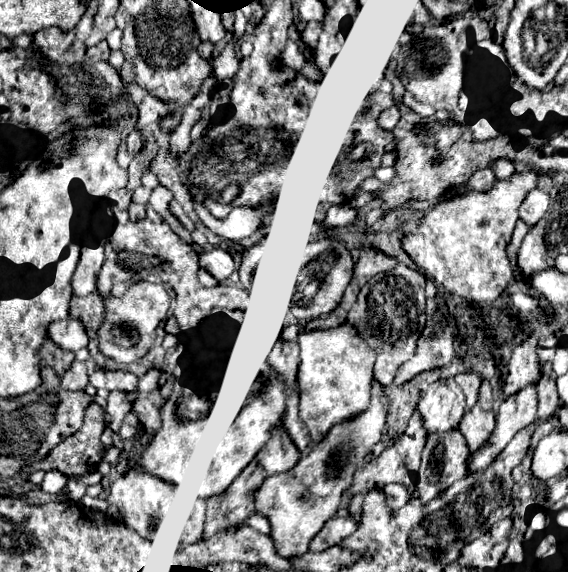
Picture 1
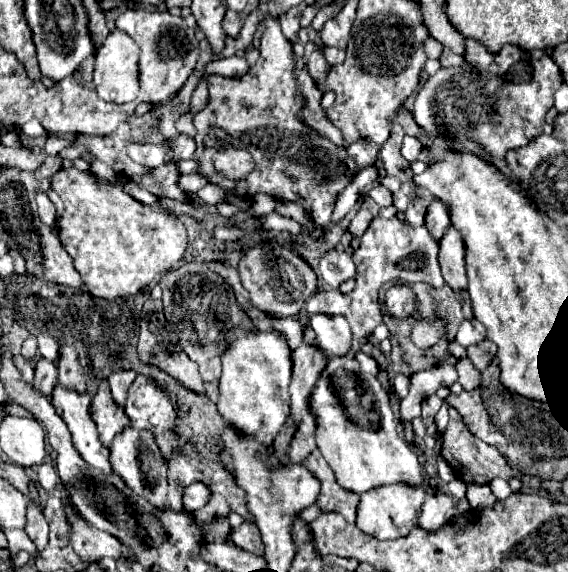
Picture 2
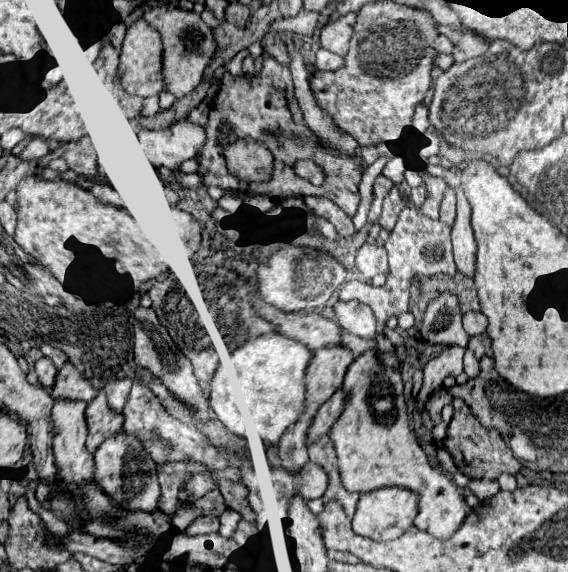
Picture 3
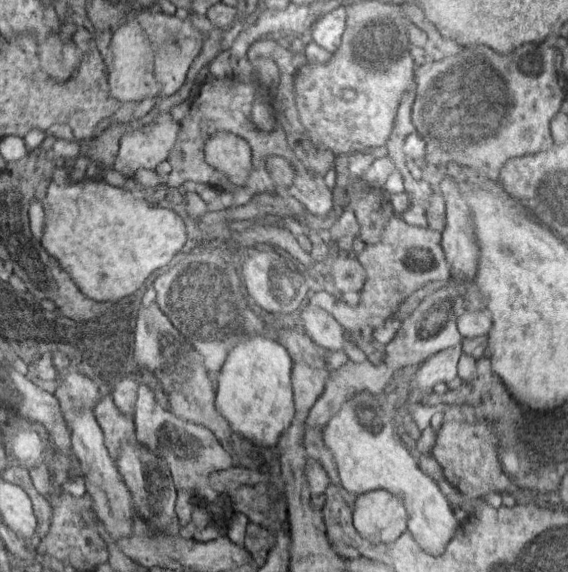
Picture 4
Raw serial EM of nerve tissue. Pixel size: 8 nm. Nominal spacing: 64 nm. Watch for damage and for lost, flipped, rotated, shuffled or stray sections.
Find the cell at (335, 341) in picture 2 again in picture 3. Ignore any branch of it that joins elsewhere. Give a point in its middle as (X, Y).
(356, 317)

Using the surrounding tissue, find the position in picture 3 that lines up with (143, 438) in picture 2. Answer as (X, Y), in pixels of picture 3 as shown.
(133, 436)

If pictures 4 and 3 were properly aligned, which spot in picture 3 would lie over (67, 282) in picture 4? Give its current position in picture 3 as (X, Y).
(52, 280)

